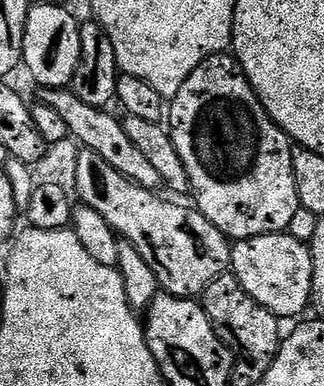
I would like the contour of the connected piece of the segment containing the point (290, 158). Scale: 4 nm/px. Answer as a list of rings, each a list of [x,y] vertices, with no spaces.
[[[231,52],[215,53],[214,56],[208,57],[192,72],[190,79],[186,79],[186,83],[182,83],[178,95],[171,98],[166,109],[166,121],[170,126],[174,147],[178,147],[178,155],[182,155],[182,163],[186,163],[186,175],[190,182],[190,193],[191,196],[196,196],[195,208],[199,209],[200,214],[206,219],[210,219],[210,223],[214,223],[214,227],[221,229],[225,237],[243,239],[266,235],[267,233],[282,233],[290,229],[294,213],[301,208],[298,183],[295,177],[294,142],[292,138],[286,135],[286,131],[282,131],[282,127],[278,127],[278,123],[274,123],[274,119],[266,111],[263,101],[254,91],[250,79],[244,74],[244,68],[240,66],[239,61]]]

